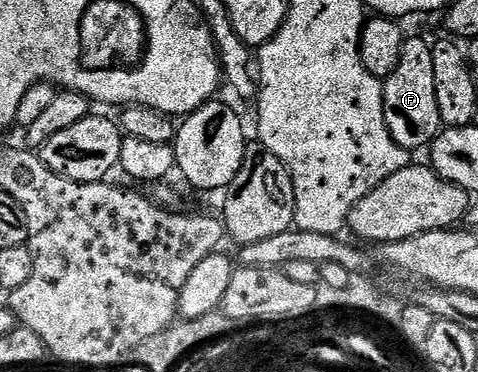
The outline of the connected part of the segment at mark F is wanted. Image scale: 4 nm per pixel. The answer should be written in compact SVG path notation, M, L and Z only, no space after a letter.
M407 36L402 43L400 63L396 63L396 71L385 78L382 86L384 119L392 139L401 149L425 150L444 128L440 119L440 106L436 104L436 75L432 71L430 46L429 40Z

